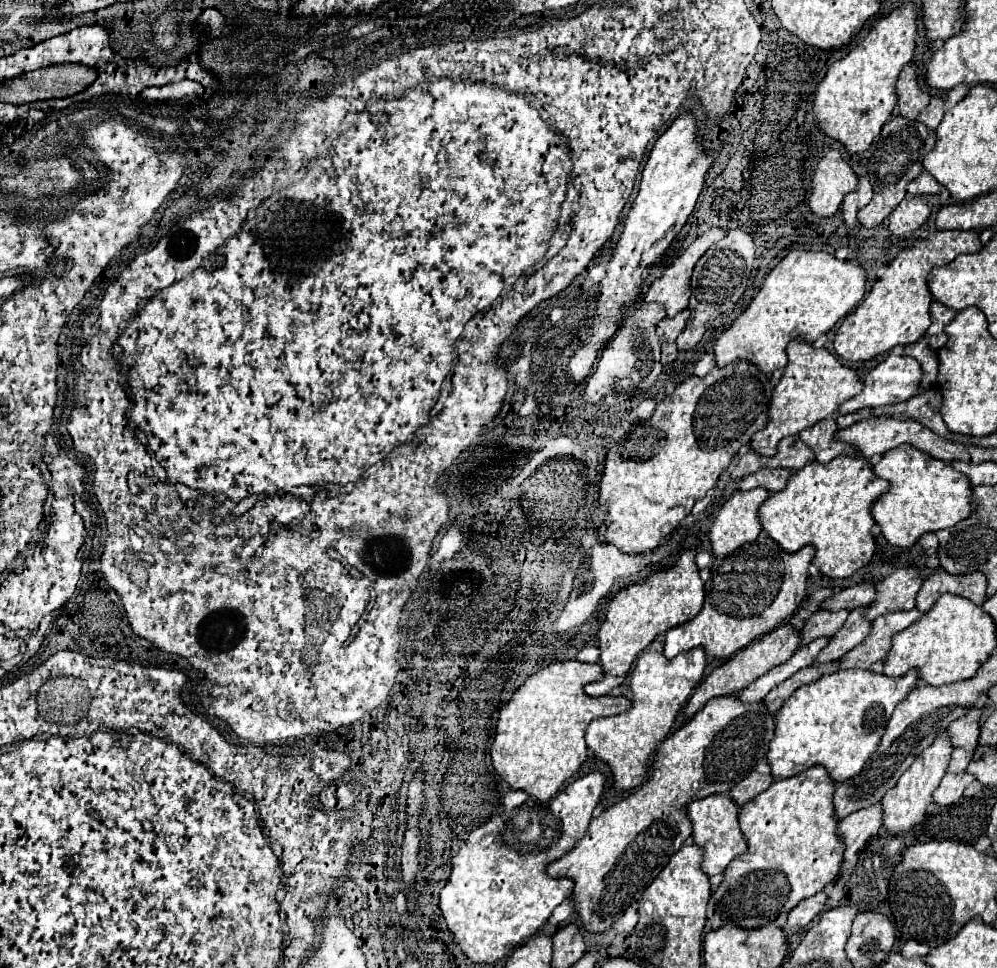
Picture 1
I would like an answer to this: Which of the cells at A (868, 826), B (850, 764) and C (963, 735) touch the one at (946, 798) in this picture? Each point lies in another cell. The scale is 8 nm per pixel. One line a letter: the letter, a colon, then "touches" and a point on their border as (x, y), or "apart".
A: apart
B: apart
C: apart

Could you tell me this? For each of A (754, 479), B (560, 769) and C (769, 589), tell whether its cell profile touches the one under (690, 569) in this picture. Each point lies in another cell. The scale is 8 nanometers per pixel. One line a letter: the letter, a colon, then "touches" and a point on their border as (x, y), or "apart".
A: apart
B: touches (593, 682)
C: touches (695, 616)

